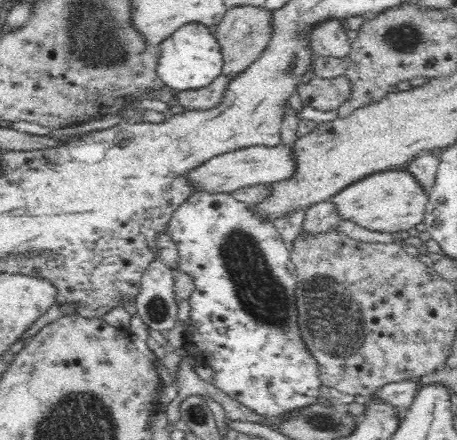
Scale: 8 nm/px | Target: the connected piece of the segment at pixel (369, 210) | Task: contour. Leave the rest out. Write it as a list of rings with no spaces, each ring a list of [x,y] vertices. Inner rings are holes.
[[[393,169],[363,177],[362,180],[332,196],[330,201],[335,203],[336,210],[343,220],[353,220],[359,226],[375,232],[393,234],[411,230],[417,224],[424,222],[426,206],[430,199],[428,192],[429,190],[425,190],[408,171]]]

